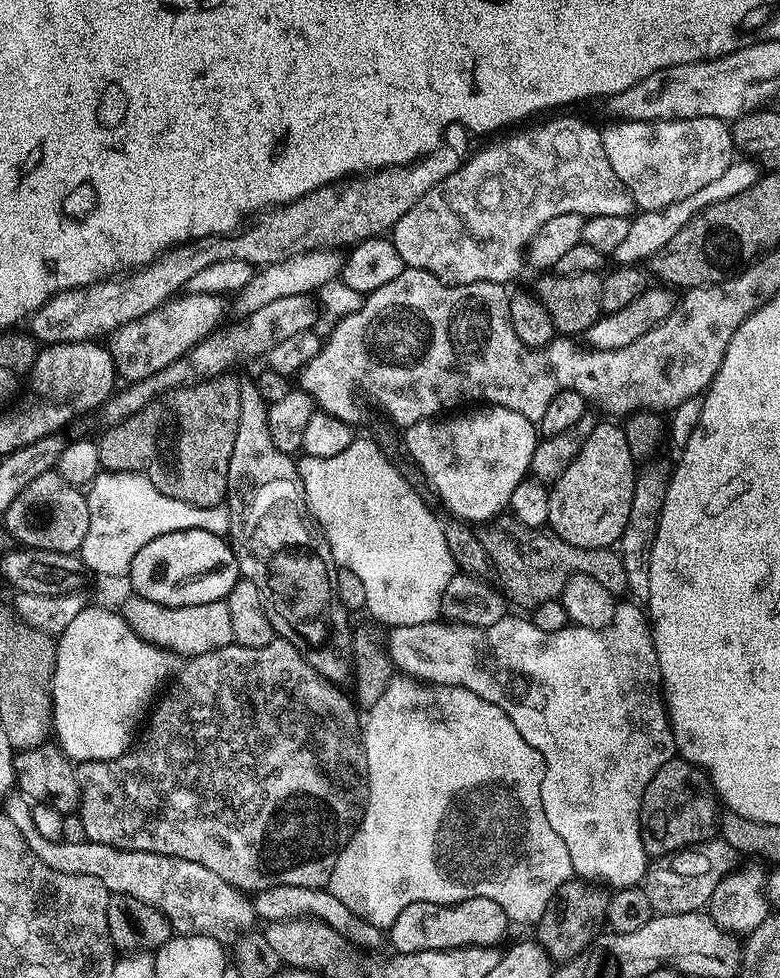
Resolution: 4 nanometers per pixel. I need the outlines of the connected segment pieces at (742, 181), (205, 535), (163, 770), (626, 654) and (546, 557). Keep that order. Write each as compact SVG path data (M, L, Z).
M748 158L733 159L730 167L719 178L714 178L714 182L710 182L710 186L702 186L702 190L694 190L694 194L686 194L681 200L670 202L668 206L660 210L637 211L631 217L632 225L626 234L626 239L616 248L615 263L620 266L639 265L643 256L644 259L650 258L658 250L662 250L662 246L666 246L666 242L670 242L670 238L674 238L674 234L678 234L678 230L682 230L682 226L686 226L686 222L690 222L690 218L694 218L694 214L698 214L714 202L734 198L734 194L738 194L742 190L750 190L750 186L758 179L758 171L756 172L756 168L751 162L753 163Z
M178 530L146 542L128 568L131 591L162 606L202 606L202 602L227 600L230 590L242 579L238 558L224 536L210 530Z
M279 638L257 648L243 648L241 644L233 642L225 648L191 657L175 673L167 688L168 693L165 696L163 693L155 701L147 717L148 725L146 720L129 751L118 758L86 760L75 765L80 787L78 815L85 826L87 841L118 850L150 851L151 854L173 855L174 858L198 862L245 894L255 894L261 888L270 886L327 888L334 862L338 862L340 852L355 836L368 802L368 767L362 739L362 716L353 697L339 683L332 683L319 673L296 645Z
M627 602L617 603L616 613L612 620L605 628L581 628L579 626L567 626L562 629L547 632L540 630L538 626L532 624L531 619L525 618L515 614L503 616L498 622L494 622L494 626L486 626L479 628L477 625L470 625L461 622L445 622L440 624L436 620L428 620L425 624L398 624L387 629L388 640L386 639L386 651L389 658L392 660L393 669L397 673L411 676L414 680L423 680L425 684L445 684L446 686L458 686L470 690L474 694L478 694L478 698L486 698L486 702L490 702L494 706L498 706L506 714L506 718L510 718L510 722L514 722L518 734L522 734L522 738L526 738L526 742L530 742L530 746L534 746L534 750L538 750L538 754L542 754L544 759L544 777L542 778L542 810L546 810L546 819L550 822L550 827L558 834L558 838L562 838L562 842L566 842L566 850L570 850L570 862L572 863L573 873L577 877L589 879L593 882L599 882L601 885L607 886L612 890L619 890L621 888L635 888L643 881L645 872L648 871L650 857L648 851L642 846L642 834L640 833L640 807L642 806L642 794L646 790L646 786L650 782L650 778L654 778L654 774L658 774L658 770L666 762L670 762L677 755L676 743L674 742L674 734L672 733L672 724L668 721L668 710L664 702L664 694L662 685L660 683L660 667L658 666L658 654L656 647L652 641L652 629L650 621L646 615L645 609L639 603Z
M510 514L493 516L479 529L478 535L482 550L486 550L488 555L491 571L496 571L495 579L513 605L521 604L526 610L533 610L540 603L557 599L565 581L573 574L583 574L602 582L610 593L627 593L626 566L622 566L619 551L612 548L570 546L570 542L562 539L557 532L547 527L522 526L522 522Z

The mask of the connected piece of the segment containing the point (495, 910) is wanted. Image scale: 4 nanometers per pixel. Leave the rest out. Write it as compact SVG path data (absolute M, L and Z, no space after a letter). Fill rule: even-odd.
M470 898L459 900L456 904L435 904L434 902L414 902L406 906L394 918L391 928L387 929L386 940L392 943L392 952L425 952L426 950L446 950L447 948L491 948L499 945L500 939L510 929L510 921L506 910L498 906L498 902L490 902L490 898Z

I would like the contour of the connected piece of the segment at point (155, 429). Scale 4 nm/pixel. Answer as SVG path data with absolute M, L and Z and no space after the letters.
M223 374L211 378L200 378L195 382L185 384L183 388L173 388L171 392L165 392L163 396L157 396L146 406L142 406L142 410L138 410L138 414L126 418L118 426L105 427L104 433L98 436L101 469L109 472L139 472L147 480L154 482L154 486L158 486L158 490L162 494L199 508L214 508L223 505L228 491L228 463L230 462L230 453L234 451L234 434L238 434L238 414L240 413L240 384L232 381L230 377L231 375Z

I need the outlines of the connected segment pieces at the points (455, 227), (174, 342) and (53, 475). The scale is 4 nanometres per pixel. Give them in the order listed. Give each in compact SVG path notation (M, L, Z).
M560 116L533 128L524 128L513 136L501 135L489 148L476 152L461 163L438 186L426 190L402 218L390 229L392 245L409 268L424 268L428 272L445 274L452 271L459 281L490 280L504 284L512 280L526 264L526 247L542 222L558 214L578 214L582 217L598 214L618 214L631 217L634 212L632 195L620 181L606 158L602 132L598 127L576 116Z
M201 292L177 294L167 300L161 308L155 308L141 320L126 322L111 333L106 344L112 354L112 362L116 365L117 373L128 382L141 380L150 378L150 374L170 366L170 362L185 359L188 351L198 341L205 340L215 328L221 327L220 318L224 314L224 308L226 312L224 303L225 301L219 296Z
M53 470L46 474L38 474L8 509L2 514L2 526L12 535L17 545L38 550L54 550L55 552L79 553L82 542L86 538L86 530L90 530L90 506L88 497L77 485L66 482L59 472Z

